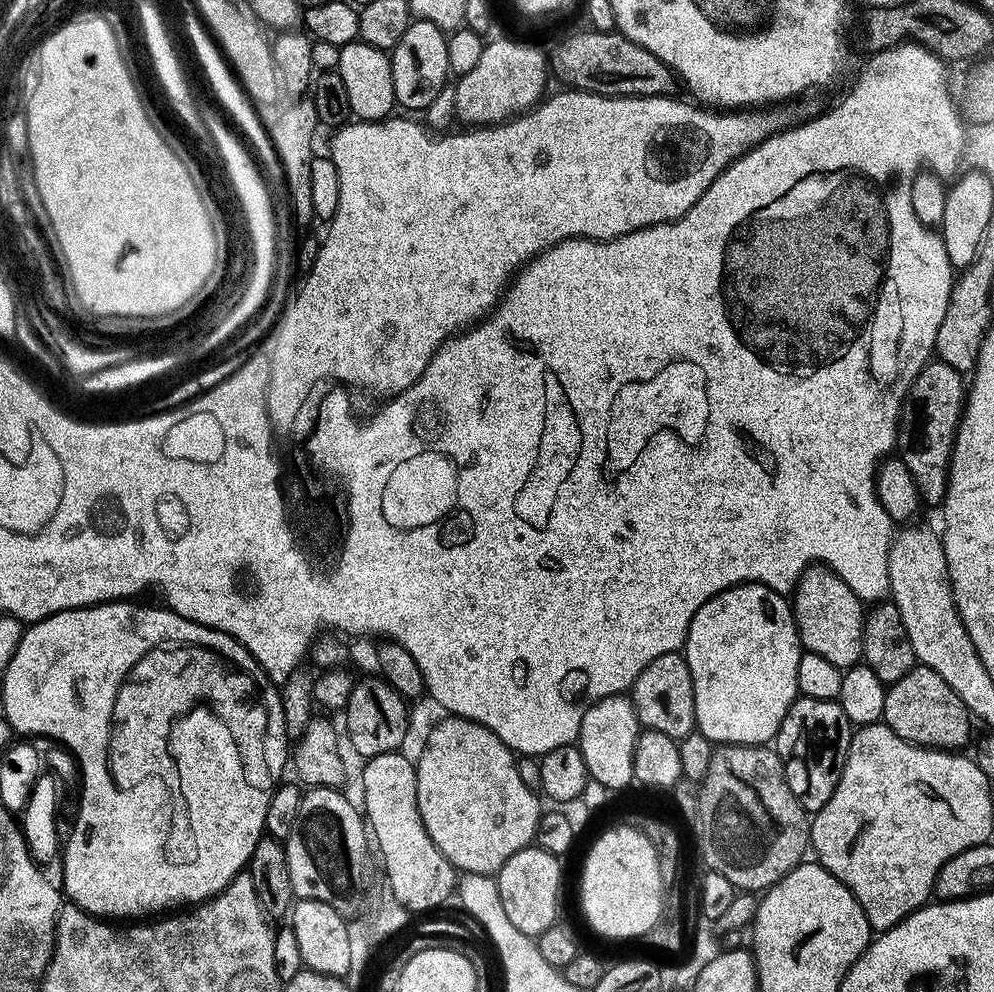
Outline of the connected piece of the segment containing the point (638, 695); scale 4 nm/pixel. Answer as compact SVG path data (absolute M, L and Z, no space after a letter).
M680 652L662 654L638 674L630 689L630 699L641 729L658 731L679 742L696 728L694 710L694 682L690 678L688 663Z

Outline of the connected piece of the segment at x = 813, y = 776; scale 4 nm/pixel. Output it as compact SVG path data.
M800 696L792 701L774 741L774 751L784 764L784 777L804 811L815 814L830 802L830 794L842 778L844 763L850 750L854 725L846 718L835 700L815 700Z

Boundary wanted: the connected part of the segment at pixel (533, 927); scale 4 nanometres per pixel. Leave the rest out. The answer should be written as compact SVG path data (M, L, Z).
M529 846L518 850L518 854L514 854L514 858L510 858L495 873L506 918L510 918L510 922L514 922L522 934L537 938L557 923L556 911L560 908L559 862L555 855L546 850Z

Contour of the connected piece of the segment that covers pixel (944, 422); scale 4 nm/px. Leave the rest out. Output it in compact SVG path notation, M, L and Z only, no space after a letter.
M933 359L914 378L907 398L900 408L900 422L896 433L896 448L900 461L910 470L916 488L925 505L943 505L948 489L948 467L952 461L952 447L966 403L966 380L954 366L946 366Z

